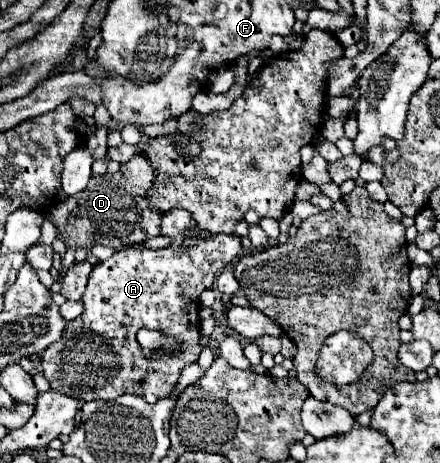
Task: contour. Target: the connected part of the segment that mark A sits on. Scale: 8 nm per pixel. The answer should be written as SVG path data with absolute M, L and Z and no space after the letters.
M172 209L162 215L162 235L172 239L172 245L166 249L122 249L114 253L110 259L96 265L90 273L82 303L84 311L80 317L68 321L62 339L52 343L42 353L42 373L48 379L50 387L62 391L62 395L74 397L78 401L112 401L124 393L132 393L142 397L146 403L156 403L160 397L166 397L176 385L176 379L166 379L164 365L144 363L144 353L136 341L138 329L156 329L166 333L166 337L174 337L180 343L182 353L198 355L200 347L200 331L198 331L198 311L200 311L200 293L210 289L222 269L238 255L242 255L240 237L236 235L212 235L210 239L196 239L184 235L188 225L196 225L188 211Z

